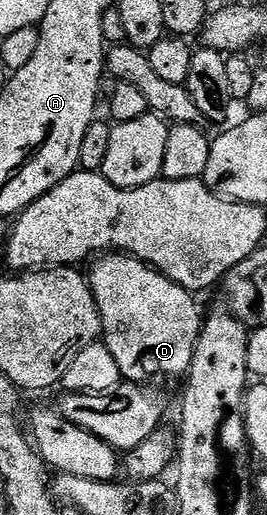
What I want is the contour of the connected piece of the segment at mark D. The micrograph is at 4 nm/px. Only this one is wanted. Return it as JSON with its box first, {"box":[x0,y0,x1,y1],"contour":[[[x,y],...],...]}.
{"box":[88,252,204,384],"contour":[[[121,252],[105,253],[96,261],[98,262],[95,266],[88,270],[88,277],[97,307],[100,308],[102,342],[115,357],[116,366],[120,368],[123,379],[144,384],[156,376],[183,377],[191,366],[204,321],[202,312],[199,312],[193,299],[193,293],[168,280],[149,263]]]}

